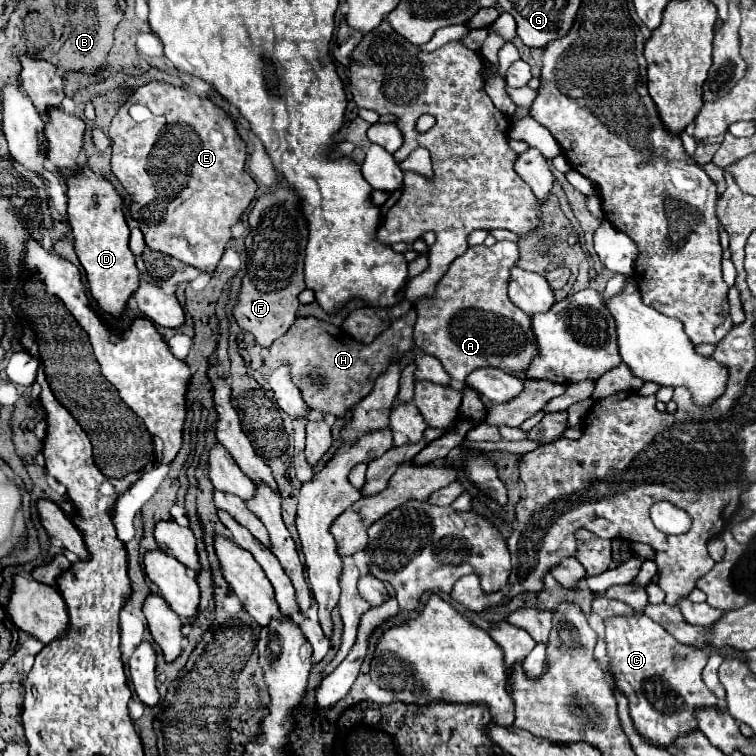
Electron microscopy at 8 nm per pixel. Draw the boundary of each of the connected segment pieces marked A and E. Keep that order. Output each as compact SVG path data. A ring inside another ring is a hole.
M498 241L492 247L470 247L452 261L448 273L438 281L434 295L414 303L418 313L414 325L416 347L440 359L444 371L454 381L464 381L476 367L492 365L512 371L532 361L536 347L530 317L508 299L508 275L516 259L518 247L512 241Z
M152 81L152 83L146 83L142 87L138 87L130 97L128 101L120 107L120 111L114 115L112 119L112 125L110 125L110 131L108 131L110 139L112 139L112 171L114 175L120 179L120 183L124 185L124 189L130 193L132 197L132 215L134 219L140 223L140 231L144 235L144 241L150 249L154 251L162 251L166 255L172 255L196 269L202 269L202 271L214 271L220 263L220 257L226 249L226 243L230 241L230 227L234 223L240 221L242 213L248 209L248 205L252 203L252 199L256 197L256 183L252 181L252 177L244 171L244 161L246 161L246 145L244 141L240 139L240 135L236 133L236 125L234 121L228 117L228 113L224 109L220 109L218 105L214 105L210 99L200 99L192 93L188 93L186 89L180 89L180 87L174 87L170 83L160 83L160 81ZM132 105L142 105L146 107L152 115L160 117L162 121L134 121L134 117L130 115L130 107Z

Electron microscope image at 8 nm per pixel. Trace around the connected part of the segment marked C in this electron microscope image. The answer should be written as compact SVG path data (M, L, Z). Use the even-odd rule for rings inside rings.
M640 611L628 617L608 617L604 625L608 661L620 689L630 697L630 715L640 735L662 747L670 747L678 735L696 729L694 709L700 705L716 705L716 697L704 685L700 675L708 655L678 643ZM674 655L684 655L686 659L674 661Z

